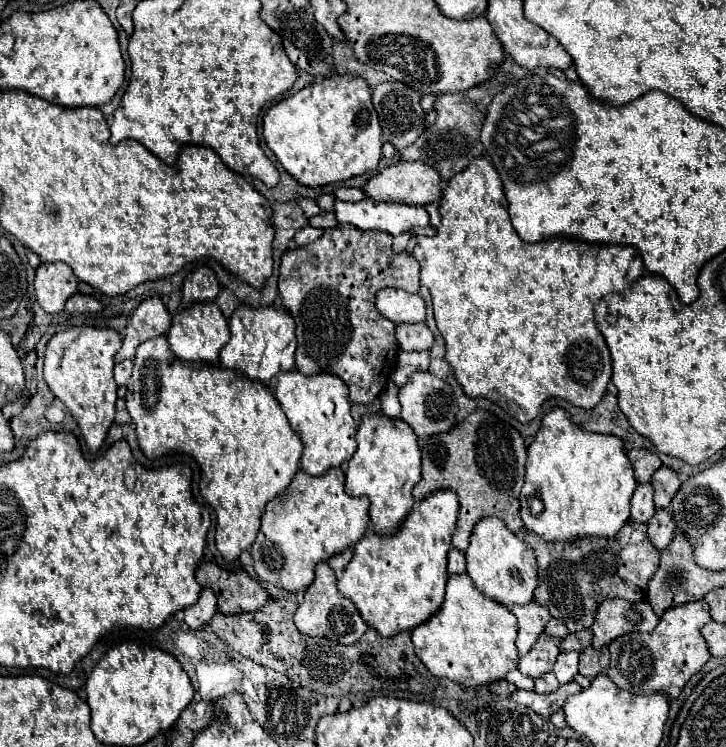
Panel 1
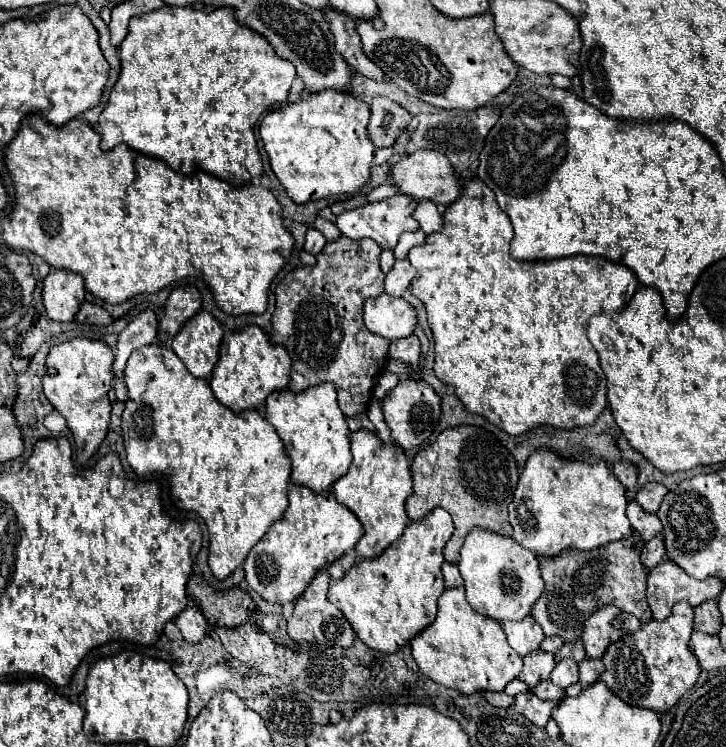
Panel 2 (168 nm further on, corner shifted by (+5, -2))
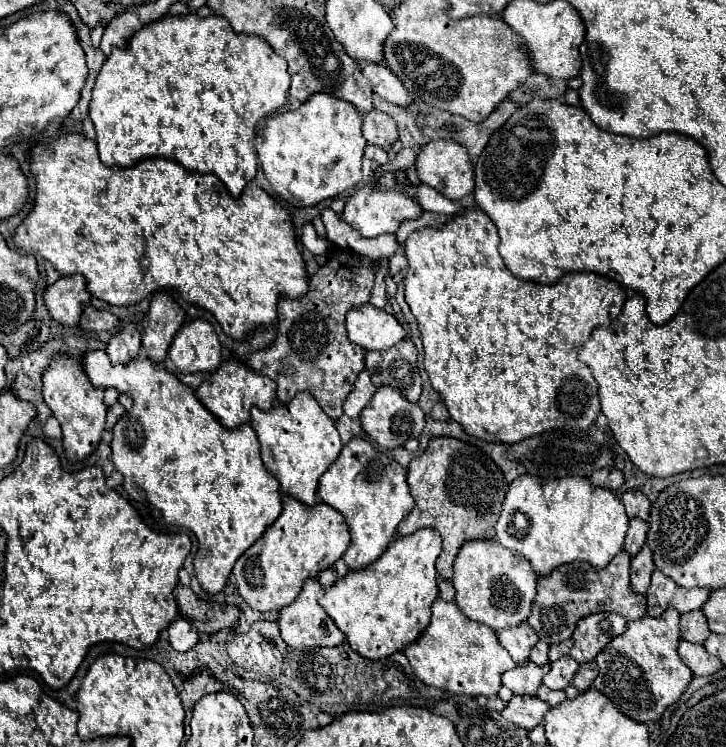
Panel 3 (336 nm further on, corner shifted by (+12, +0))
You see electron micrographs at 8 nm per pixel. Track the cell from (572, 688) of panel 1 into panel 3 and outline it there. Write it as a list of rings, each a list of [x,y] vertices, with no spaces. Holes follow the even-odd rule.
[[[514,695],[510,699],[510,703],[506,705],[506,709],[502,711],[502,715],[506,721],[510,721],[526,731],[532,731],[536,725],[542,723],[542,717],[548,709],[550,709],[550,705],[546,701],[540,701],[538,697]]]

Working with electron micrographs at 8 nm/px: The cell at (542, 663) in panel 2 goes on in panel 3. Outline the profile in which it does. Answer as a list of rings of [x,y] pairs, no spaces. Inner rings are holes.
[[[526,661],[524,665],[514,667],[512,671],[502,675],[502,685],[508,687],[516,695],[536,695],[538,687],[542,685],[542,677],[548,673],[550,665],[536,665]]]

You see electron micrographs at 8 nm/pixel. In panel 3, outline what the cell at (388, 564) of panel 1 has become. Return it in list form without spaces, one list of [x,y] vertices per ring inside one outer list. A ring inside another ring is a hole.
[[[430,527],[406,537],[398,535],[380,559],[360,571],[350,571],[326,589],[318,603],[360,657],[384,659],[396,651],[404,651],[430,625],[430,607],[438,597],[434,563],[440,551],[442,539]]]

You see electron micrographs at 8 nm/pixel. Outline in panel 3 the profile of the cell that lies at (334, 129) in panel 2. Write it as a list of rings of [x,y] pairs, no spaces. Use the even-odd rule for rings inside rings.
[[[316,93],[306,103],[302,103],[296,111],[284,111],[274,117],[266,117],[264,127],[256,129],[256,153],[262,165],[262,171],[274,191],[296,207],[312,207],[324,199],[336,197],[342,191],[356,187],[362,179],[362,153],[366,147],[366,139],[360,131],[362,115],[346,101],[338,97]]]

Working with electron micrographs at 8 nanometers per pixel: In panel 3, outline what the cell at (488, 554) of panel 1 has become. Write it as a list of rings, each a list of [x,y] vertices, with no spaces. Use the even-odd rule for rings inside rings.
[[[468,541],[460,547],[454,563],[452,585],[456,587],[456,605],[460,611],[490,629],[518,627],[530,617],[530,607],[536,595],[538,577],[520,553],[500,547],[496,541]]]

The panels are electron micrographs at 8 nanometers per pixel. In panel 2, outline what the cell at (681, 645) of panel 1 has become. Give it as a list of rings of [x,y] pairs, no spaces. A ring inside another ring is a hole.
[[[679,601],[673,613],[663,621],[649,621],[641,631],[621,637],[611,643],[603,655],[605,671],[601,681],[625,703],[635,707],[653,709],[665,713],[681,695],[685,695],[697,681],[701,667],[689,649],[689,637],[693,633],[693,607],[687,601]]]

